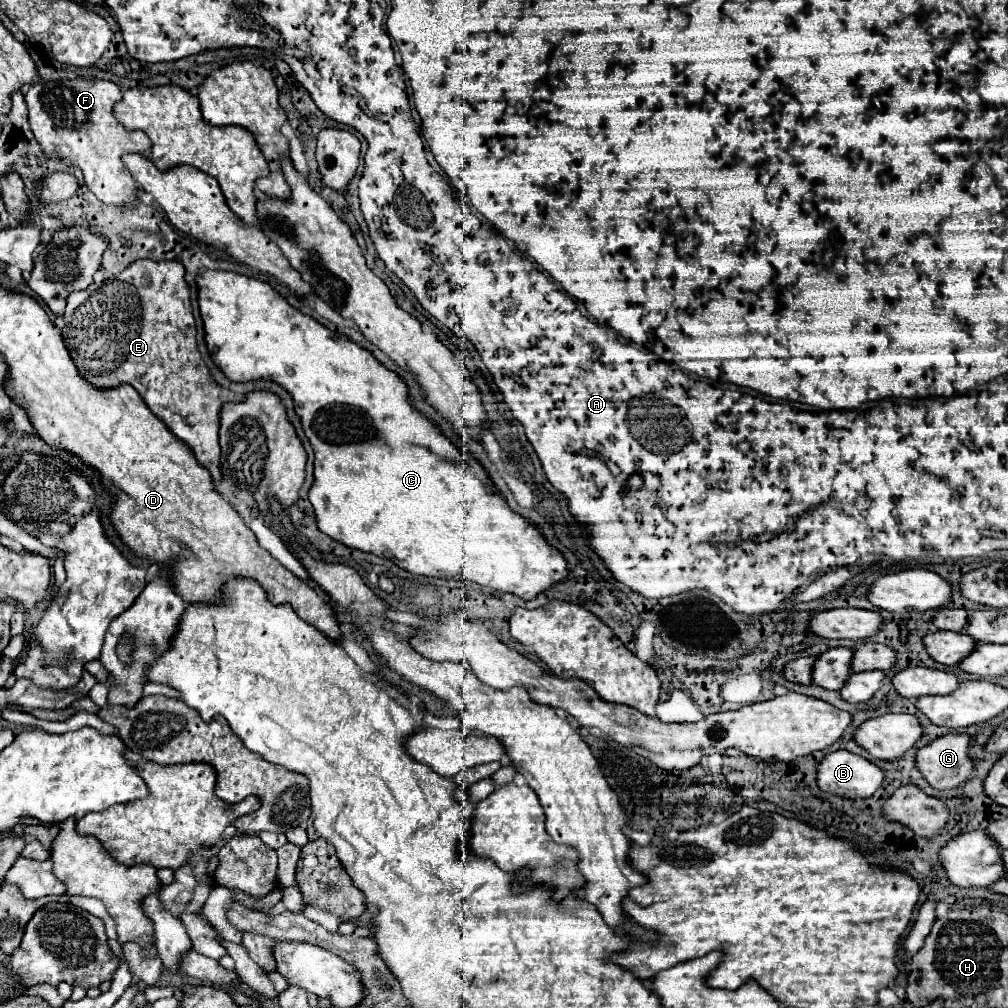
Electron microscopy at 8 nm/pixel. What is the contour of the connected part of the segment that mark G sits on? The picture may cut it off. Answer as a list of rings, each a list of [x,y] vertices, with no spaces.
[[[950,732],[920,748],[916,764],[934,788],[950,790],[972,778],[974,760],[970,758],[970,746],[972,736]]]

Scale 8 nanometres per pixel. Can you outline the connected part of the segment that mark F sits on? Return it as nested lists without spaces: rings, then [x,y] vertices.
[[[76,78],[76,80],[38,82],[38,84],[32,84],[32,86],[26,88],[24,100],[26,100],[28,112],[30,112],[30,128],[32,128],[38,144],[42,146],[42,150],[46,152],[48,158],[76,162],[82,168],[86,186],[104,204],[122,206],[122,204],[128,204],[128,202],[134,200],[138,184],[134,182],[134,178],[130,176],[130,172],[126,170],[126,166],[122,164],[120,158],[124,154],[128,154],[128,152],[146,152],[150,148],[150,140],[146,138],[144,132],[128,130],[114,118],[112,106],[118,100],[122,100],[122,92],[114,82],[102,80],[102,78]]]

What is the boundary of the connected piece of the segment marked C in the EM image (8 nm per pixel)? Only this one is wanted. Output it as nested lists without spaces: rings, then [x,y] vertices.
[[[204,272],[198,276],[198,288],[200,288],[200,294],[198,294],[200,312],[202,312],[202,320],[204,320],[204,330],[206,330],[206,344],[208,344],[208,350],[212,354],[214,362],[218,364],[218,368],[230,380],[236,380],[236,382],[272,378],[274,382],[282,384],[292,394],[294,404],[296,404],[296,414],[302,418],[304,432],[306,432],[306,436],[314,448],[314,456],[316,456],[316,460],[314,460],[314,478],[316,480],[310,488],[308,498],[316,510],[318,528],[324,534],[328,534],[330,538],[334,538],[350,548],[358,548],[364,552],[372,552],[376,556],[390,558],[400,568],[404,568],[412,574],[434,576],[434,578],[464,578],[464,580],[472,580],[476,584],[488,586],[492,590],[516,594],[522,600],[534,600],[538,594],[556,586],[558,582],[562,582],[568,576],[566,558],[554,546],[550,546],[548,540],[544,540],[544,534],[536,528],[536,524],[532,524],[528,518],[520,516],[518,512],[514,512],[508,506],[504,496],[492,484],[486,468],[474,456],[466,458],[466,454],[462,454],[460,448],[450,438],[446,438],[444,432],[430,418],[426,418],[422,412],[418,412],[412,406],[410,390],[408,390],[406,382],[398,374],[388,370],[384,364],[380,364],[366,348],[358,346],[344,334],[336,334],[332,330],[328,330],[312,316],[306,316],[300,310],[292,308],[286,298],[282,298],[270,284],[266,284],[262,280],[240,276],[234,272],[212,272],[212,274]]]

